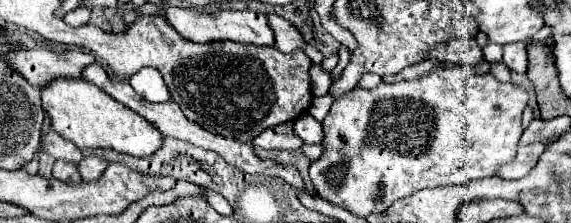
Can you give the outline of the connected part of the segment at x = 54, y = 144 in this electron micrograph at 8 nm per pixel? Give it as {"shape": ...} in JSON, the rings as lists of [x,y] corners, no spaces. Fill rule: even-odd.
{"shape":[[[54,130],[46,132],[46,136],[42,136],[40,150],[54,156],[54,158],[62,158],[62,160],[68,160],[68,162],[74,162],[74,164],[78,164],[84,158],[82,150],[76,148],[76,144],[60,138]]]}

